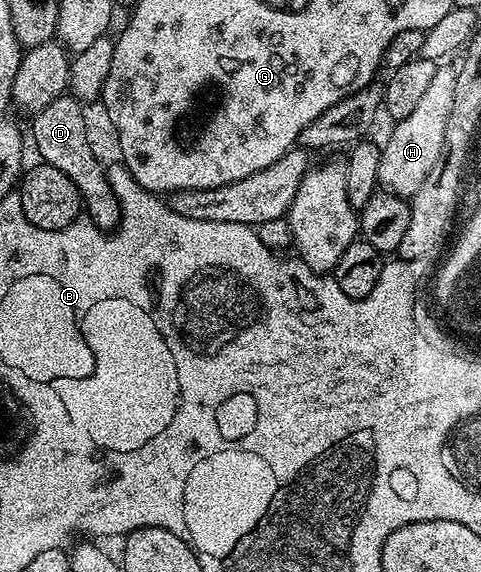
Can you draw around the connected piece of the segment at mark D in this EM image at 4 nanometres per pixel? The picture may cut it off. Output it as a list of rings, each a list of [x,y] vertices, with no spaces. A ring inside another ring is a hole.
[[[70,92],[62,94],[52,104],[33,115],[34,146],[45,165],[60,168],[72,184],[82,194],[85,213],[89,221],[100,230],[107,232],[117,231],[122,221],[122,203],[119,202],[115,187],[110,187],[106,179],[107,167],[96,160],[92,149],[88,146],[88,136],[85,135],[85,122],[82,115],[83,103],[78,101]]]

